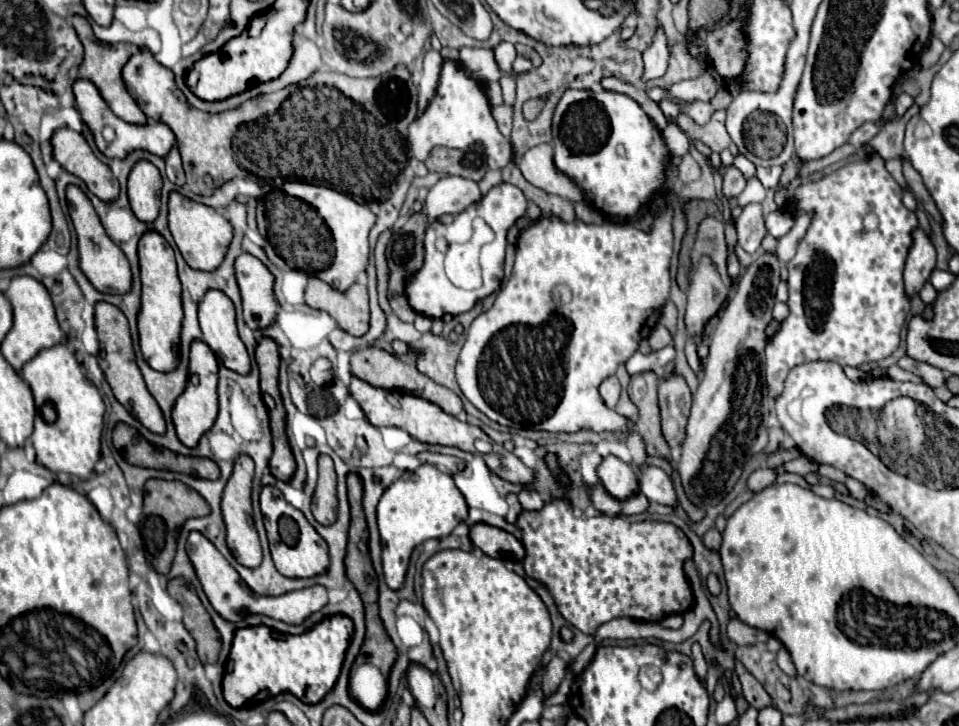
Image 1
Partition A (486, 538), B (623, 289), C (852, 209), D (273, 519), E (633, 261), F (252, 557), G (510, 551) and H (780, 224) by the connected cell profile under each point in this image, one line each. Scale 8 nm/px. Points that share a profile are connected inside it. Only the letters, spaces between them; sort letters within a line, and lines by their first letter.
A G
B E
C
D
F
H

